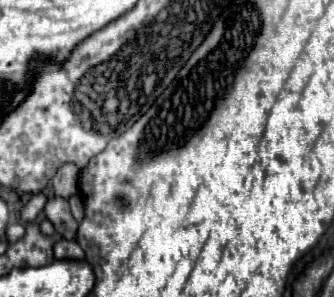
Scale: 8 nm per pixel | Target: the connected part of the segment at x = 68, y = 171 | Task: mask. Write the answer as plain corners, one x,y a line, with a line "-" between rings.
74,164
60,166
56,176
52,178
54,194
62,198
70,198
78,190
78,184
80,184
80,168
76,168

